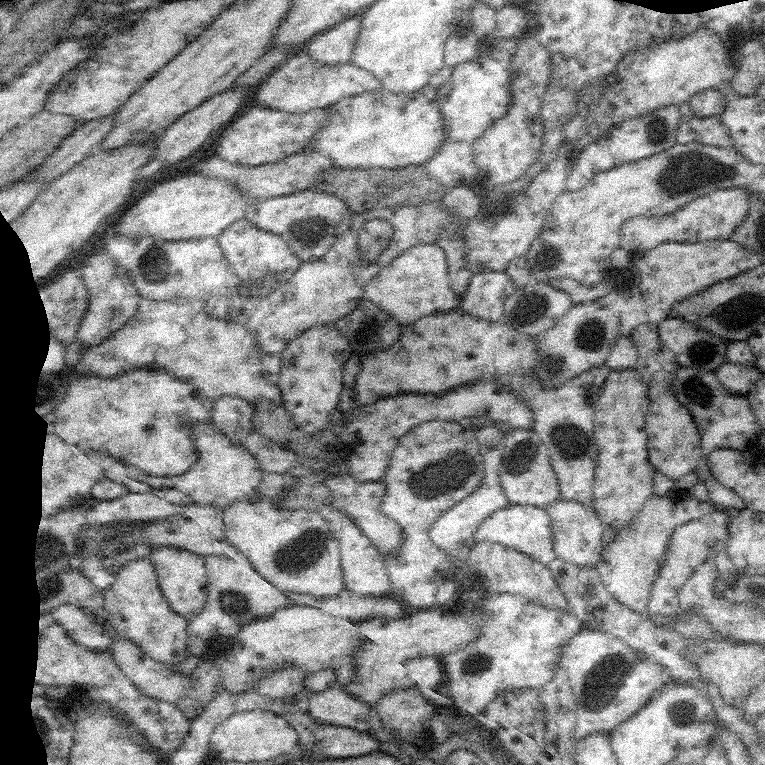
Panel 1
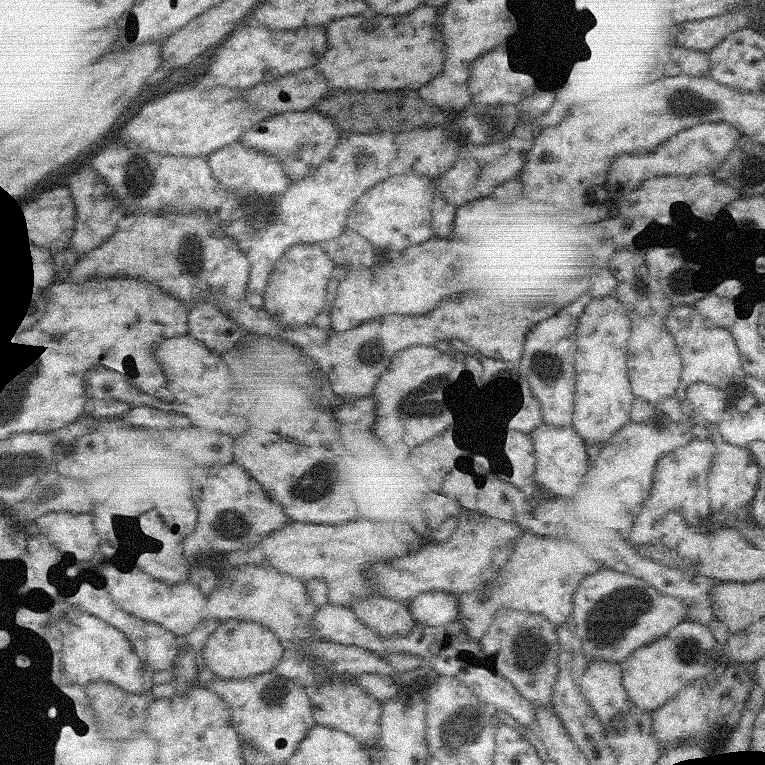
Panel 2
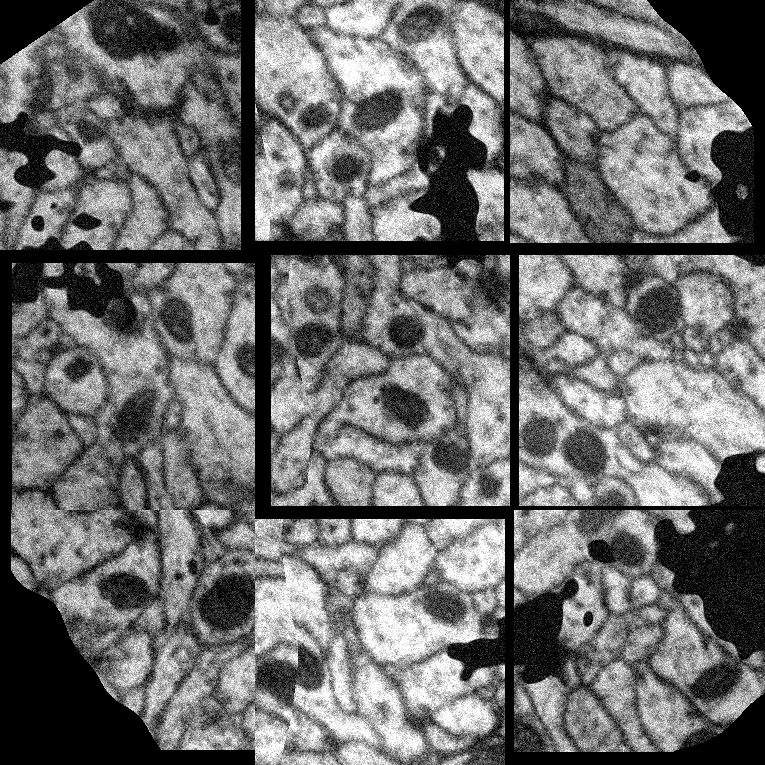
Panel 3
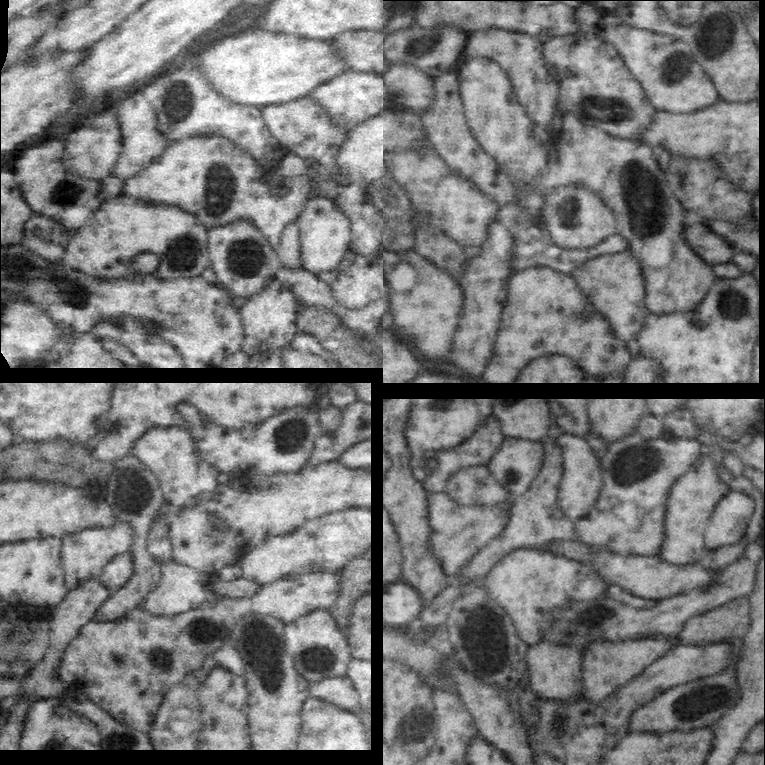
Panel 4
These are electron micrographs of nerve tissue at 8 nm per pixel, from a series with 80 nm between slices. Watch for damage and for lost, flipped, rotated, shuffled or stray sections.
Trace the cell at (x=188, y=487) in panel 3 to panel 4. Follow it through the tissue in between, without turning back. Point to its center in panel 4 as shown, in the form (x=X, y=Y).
(x=696, y=185)

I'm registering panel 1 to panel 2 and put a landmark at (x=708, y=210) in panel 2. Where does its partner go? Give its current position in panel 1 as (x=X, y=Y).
(x=725, y=277)

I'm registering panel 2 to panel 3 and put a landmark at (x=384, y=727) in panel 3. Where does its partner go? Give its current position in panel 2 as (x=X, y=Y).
(x=726, y=567)

